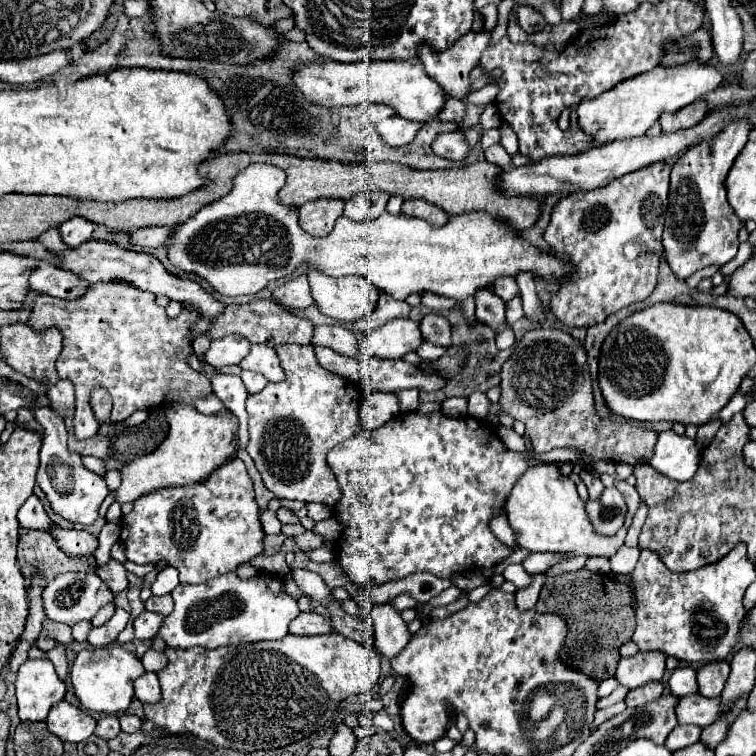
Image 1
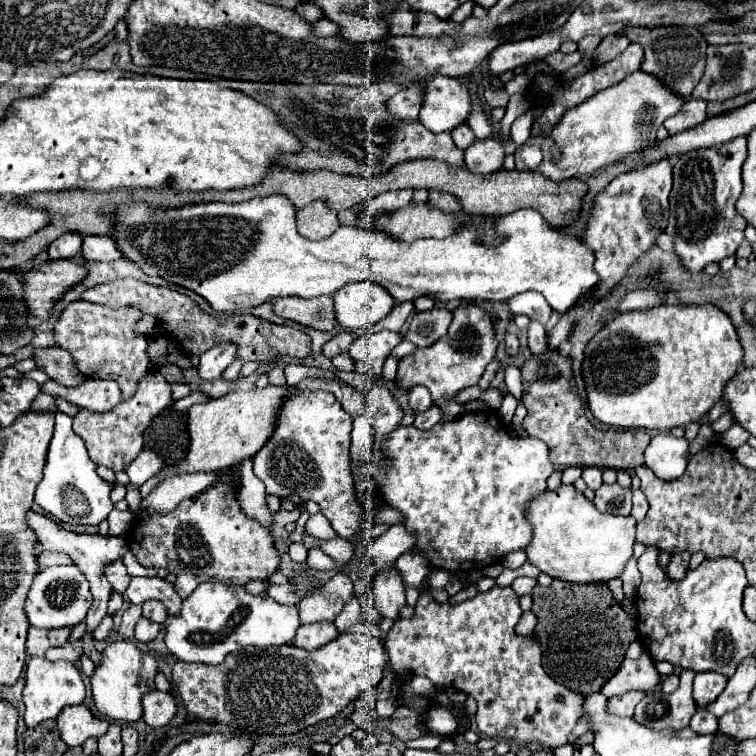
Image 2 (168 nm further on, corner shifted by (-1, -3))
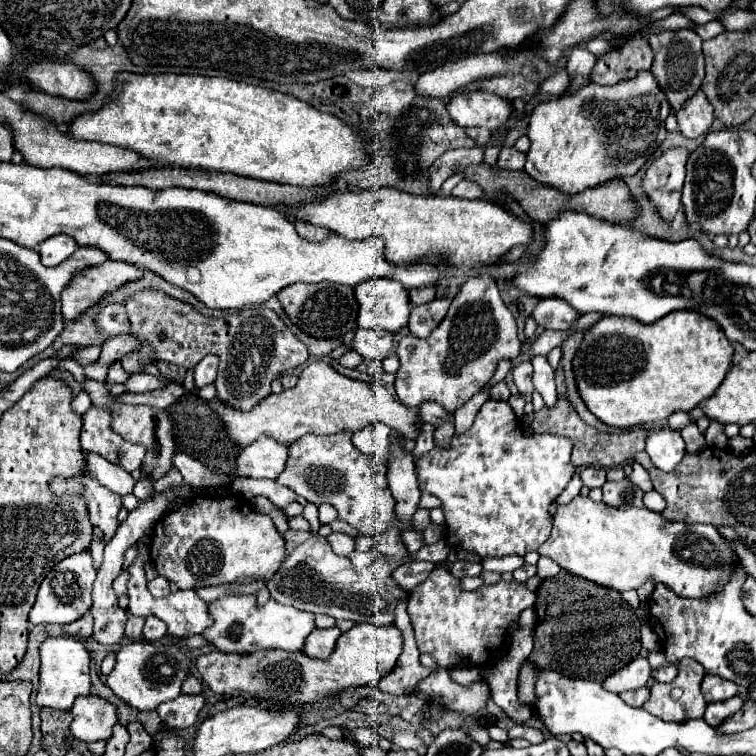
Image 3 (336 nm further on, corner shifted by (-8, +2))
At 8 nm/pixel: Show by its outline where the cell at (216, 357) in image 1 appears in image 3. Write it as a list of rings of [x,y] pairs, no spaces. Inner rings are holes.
[[[207,354],[197,366],[195,366],[195,386],[203,388],[205,384],[211,384],[217,376],[219,358],[215,354]]]

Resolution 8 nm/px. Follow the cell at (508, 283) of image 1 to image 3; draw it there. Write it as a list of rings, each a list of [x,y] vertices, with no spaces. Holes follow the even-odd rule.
[[[541,298],[533,310],[535,322],[549,330],[567,330],[577,316],[579,312],[561,298]]]

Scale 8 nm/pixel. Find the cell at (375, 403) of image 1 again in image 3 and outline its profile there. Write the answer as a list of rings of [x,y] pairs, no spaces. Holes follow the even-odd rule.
[[[371,422],[353,434],[353,446],[363,454],[373,456],[375,460],[383,460],[387,454],[389,432],[391,432],[389,426],[379,424],[379,422]]]

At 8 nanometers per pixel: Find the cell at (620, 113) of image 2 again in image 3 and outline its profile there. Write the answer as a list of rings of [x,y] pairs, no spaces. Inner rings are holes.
[[[639,70],[633,78],[613,86],[587,84],[571,96],[543,102],[531,112],[527,128],[531,148],[523,170],[533,180],[565,192],[579,192],[611,178],[631,176],[665,140],[665,118],[671,112],[649,70]]]

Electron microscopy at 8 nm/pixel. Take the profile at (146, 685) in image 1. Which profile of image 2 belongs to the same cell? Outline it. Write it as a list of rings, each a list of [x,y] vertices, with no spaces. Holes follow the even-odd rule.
[[[162,691],[148,693],[142,699],[142,703],[144,703],[144,721],[154,729],[168,725],[178,711],[176,699],[170,693],[162,693]]]

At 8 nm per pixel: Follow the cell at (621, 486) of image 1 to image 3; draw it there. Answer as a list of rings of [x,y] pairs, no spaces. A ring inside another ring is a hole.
[[[655,490],[645,492],[645,496],[643,496],[643,504],[645,504],[647,510],[653,510],[653,512],[661,512],[661,510],[665,508],[665,500],[663,500],[663,496],[661,496],[659,492],[655,492]]]

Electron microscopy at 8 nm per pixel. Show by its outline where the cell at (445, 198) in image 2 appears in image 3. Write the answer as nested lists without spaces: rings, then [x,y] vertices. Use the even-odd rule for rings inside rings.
[[[461,180],[461,182],[453,188],[451,196],[459,196],[459,198],[475,200],[475,198],[481,198],[483,192],[481,192],[481,188],[479,188],[475,182],[471,182],[471,180]]]

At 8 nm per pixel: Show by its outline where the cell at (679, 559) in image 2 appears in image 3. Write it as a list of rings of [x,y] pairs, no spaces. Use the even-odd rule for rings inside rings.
[[[575,496],[569,504],[561,504],[553,518],[553,530],[545,544],[537,550],[541,556],[551,558],[563,570],[591,580],[599,586],[613,588],[617,592],[639,588],[649,576],[657,584],[665,584],[677,596],[697,598],[707,596],[721,588],[733,572],[733,560],[737,554],[725,544],[723,536],[711,524],[665,524],[659,512],[649,512],[647,508],[617,510],[603,502],[593,502],[589,496]]]

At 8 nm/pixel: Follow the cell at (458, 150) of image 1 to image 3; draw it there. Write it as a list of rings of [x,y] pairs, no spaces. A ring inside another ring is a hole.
[[[503,146],[497,158],[497,168],[501,170],[523,170],[525,164],[525,154],[521,154],[513,146]]]

